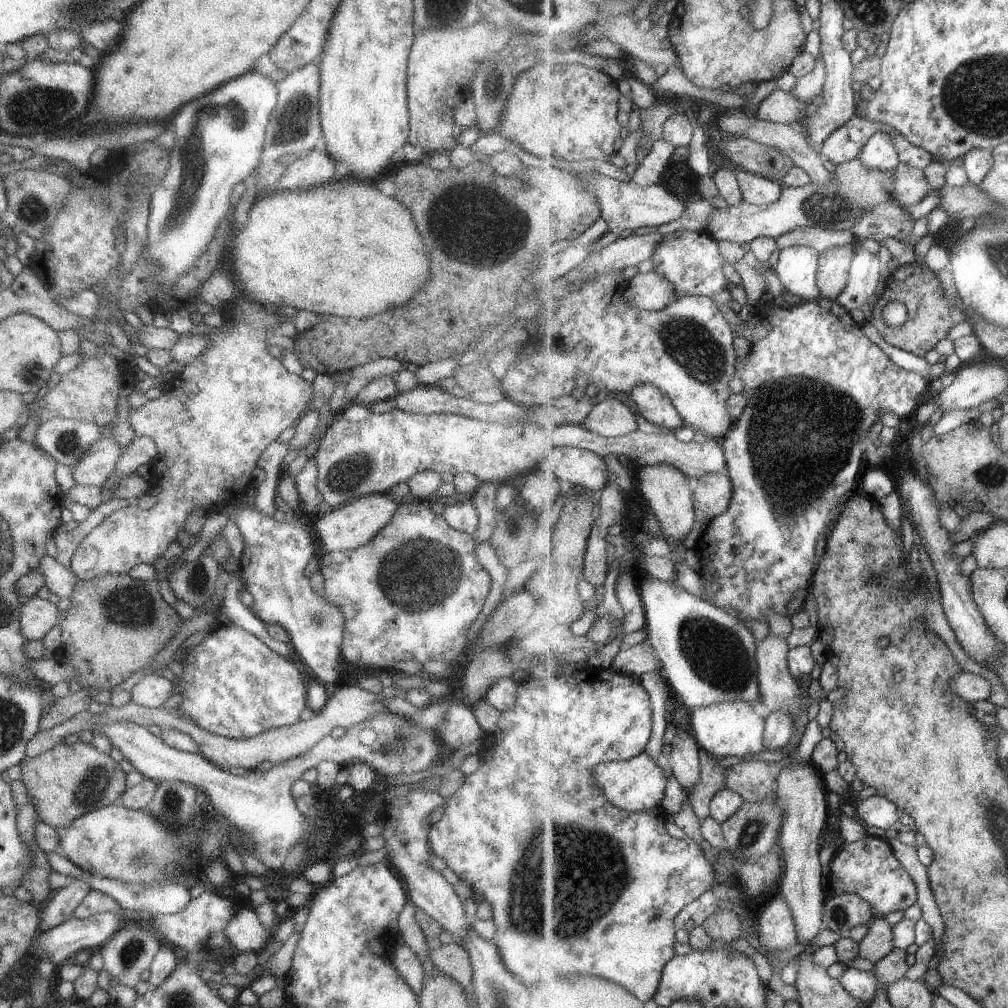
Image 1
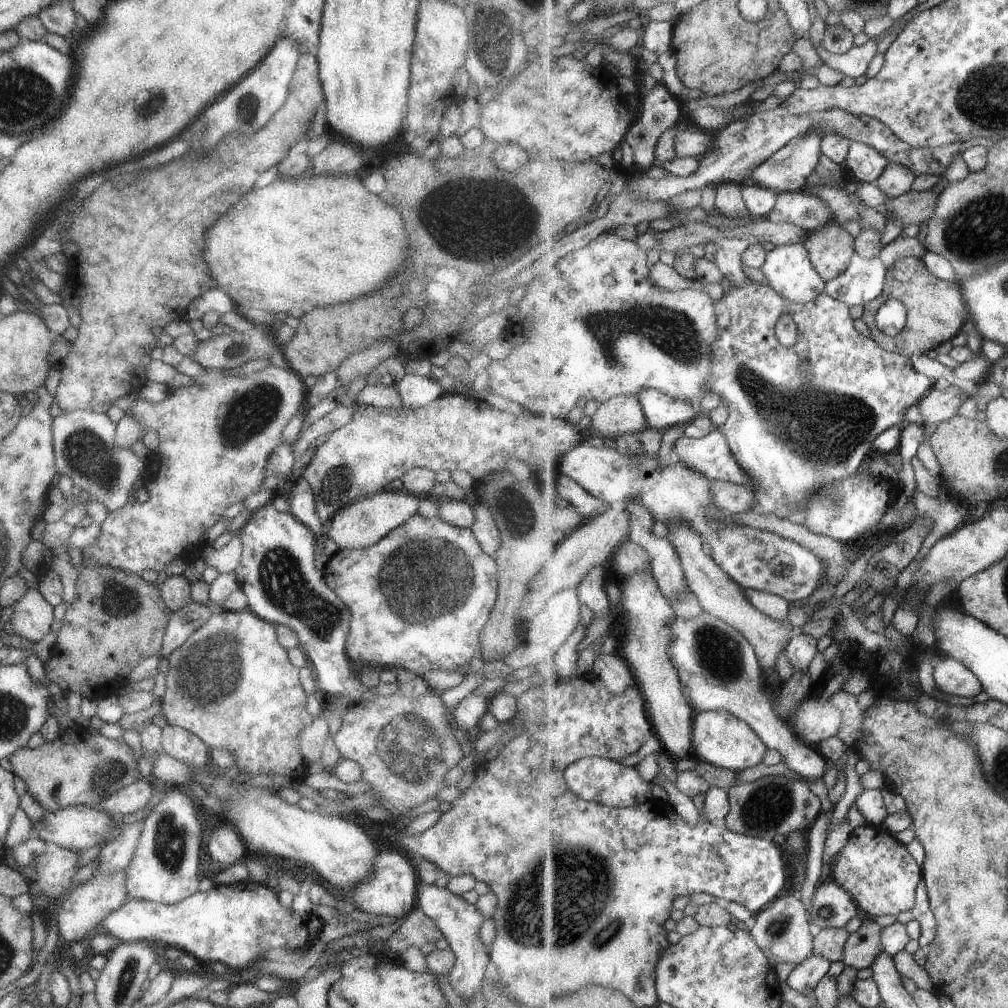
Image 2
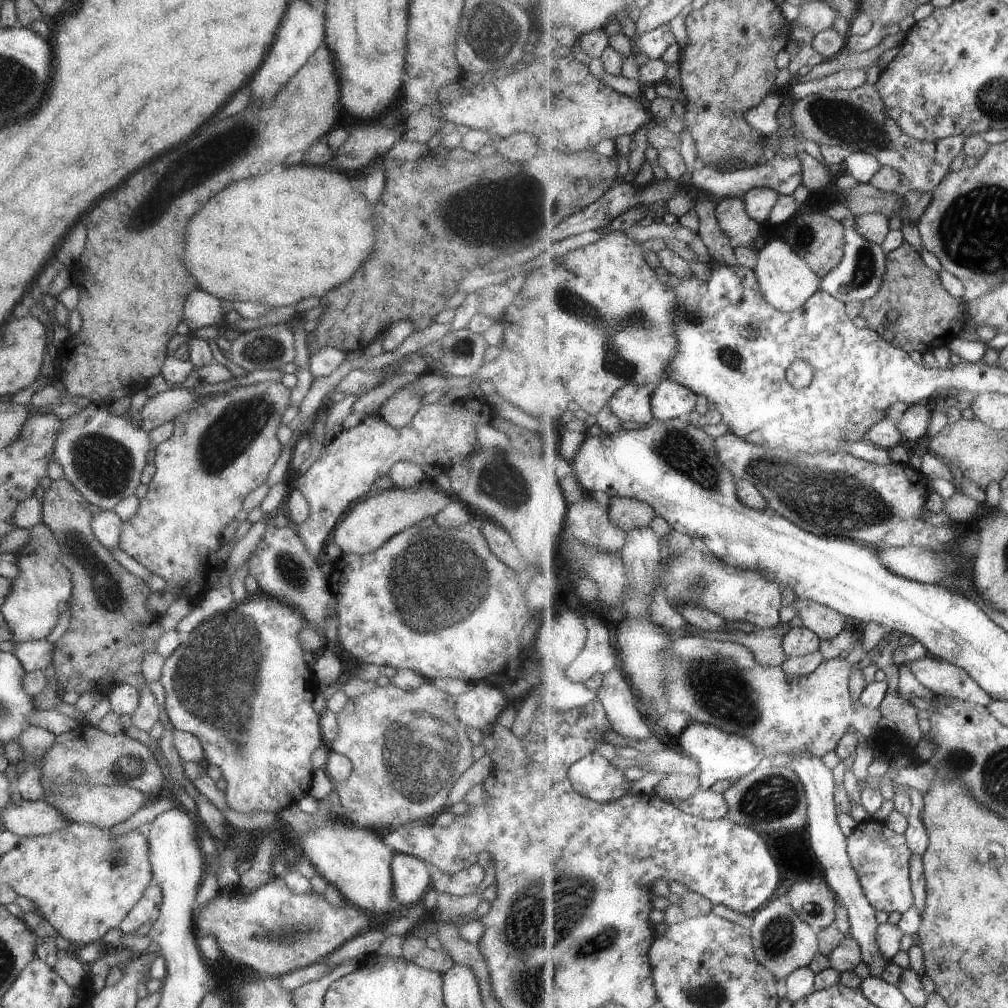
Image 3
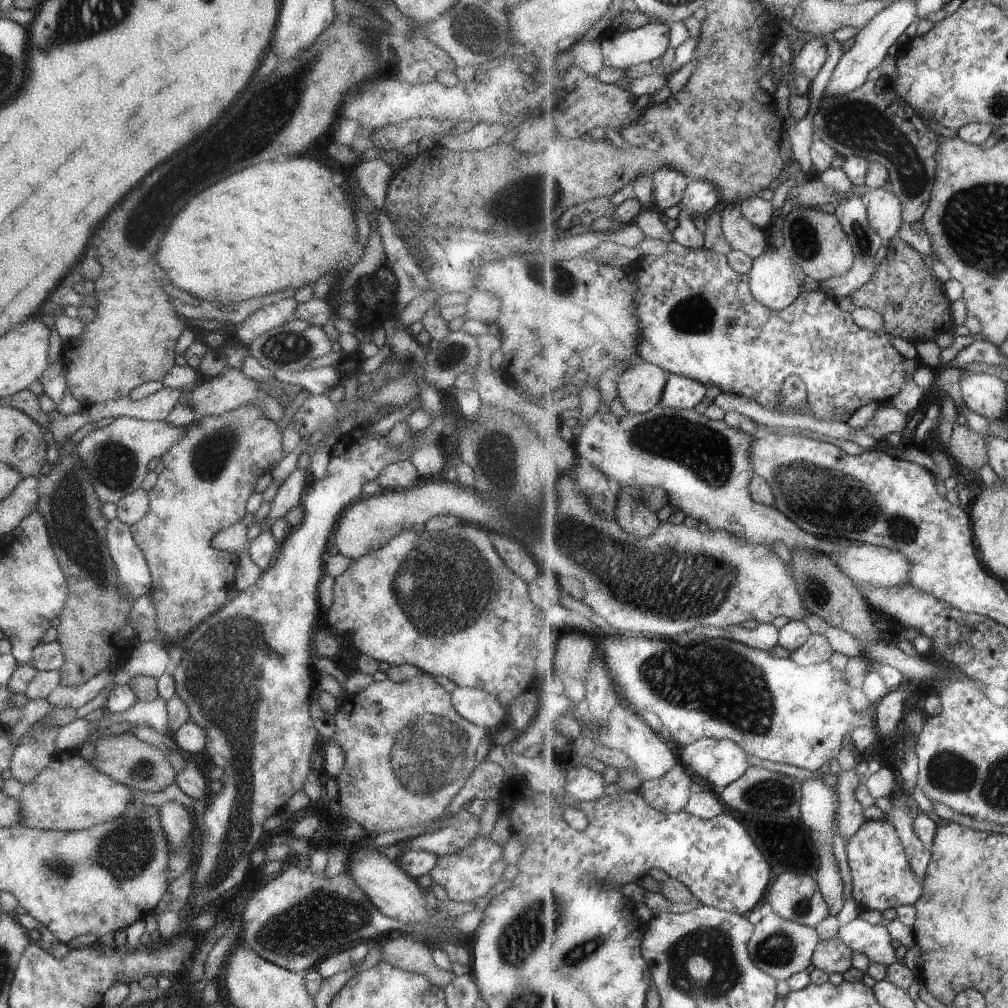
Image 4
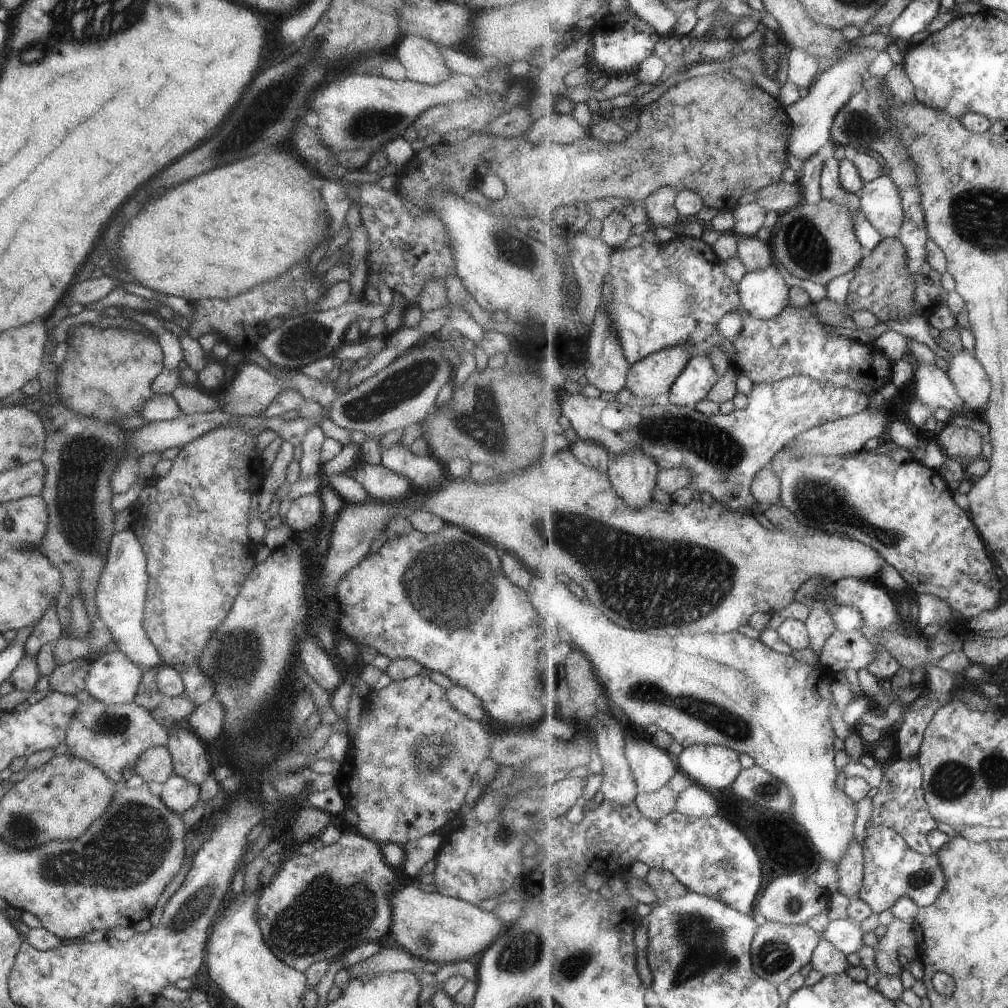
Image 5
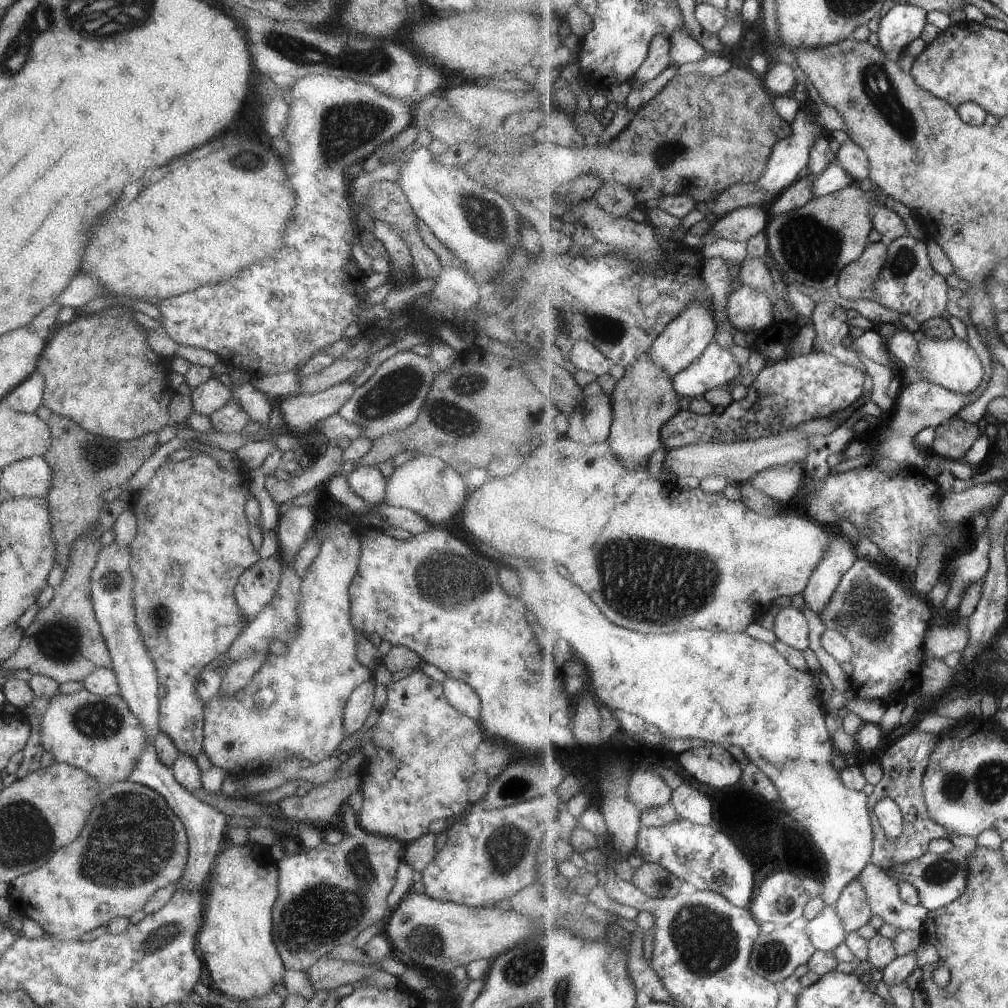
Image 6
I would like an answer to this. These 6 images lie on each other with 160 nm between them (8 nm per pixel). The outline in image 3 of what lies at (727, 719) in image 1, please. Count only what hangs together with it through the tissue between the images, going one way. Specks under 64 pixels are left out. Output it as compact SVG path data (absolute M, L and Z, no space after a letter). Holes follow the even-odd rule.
M688 723L677 739L683 752L695 758L699 766L699 788L703 790L708 790L715 782L722 780L737 783L764 763L763 748L759 748L747 736L725 732L713 724Z

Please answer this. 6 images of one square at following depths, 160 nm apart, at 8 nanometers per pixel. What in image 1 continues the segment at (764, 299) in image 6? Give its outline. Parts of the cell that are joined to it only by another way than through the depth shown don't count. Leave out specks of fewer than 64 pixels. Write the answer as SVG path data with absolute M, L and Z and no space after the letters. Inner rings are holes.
M785 247L772 270L785 290L805 301L816 301L822 296L818 284L820 254L813 247Z

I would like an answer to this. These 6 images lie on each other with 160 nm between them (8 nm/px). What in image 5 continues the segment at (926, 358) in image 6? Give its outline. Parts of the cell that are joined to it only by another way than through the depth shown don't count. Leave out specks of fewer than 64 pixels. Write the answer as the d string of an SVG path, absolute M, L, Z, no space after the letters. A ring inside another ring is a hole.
M966 349L952 354L947 361L947 372L968 407L984 414L991 399L992 384L976 354Z

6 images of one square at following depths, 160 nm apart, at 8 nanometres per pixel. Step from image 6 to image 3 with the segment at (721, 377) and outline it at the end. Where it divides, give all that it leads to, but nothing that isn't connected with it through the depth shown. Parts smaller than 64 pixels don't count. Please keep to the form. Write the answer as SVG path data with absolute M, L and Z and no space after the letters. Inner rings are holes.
M664 379L654 387L653 415L654 419L670 420L684 418L695 410L698 395L692 389L685 388L672 379Z

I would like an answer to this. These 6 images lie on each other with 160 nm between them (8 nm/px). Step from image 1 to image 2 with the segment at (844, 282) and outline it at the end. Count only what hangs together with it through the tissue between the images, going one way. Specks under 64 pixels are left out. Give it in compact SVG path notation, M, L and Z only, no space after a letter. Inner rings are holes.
M838 220L818 231L809 232L803 245L808 248L817 272L826 282L843 275L856 254L856 238Z

